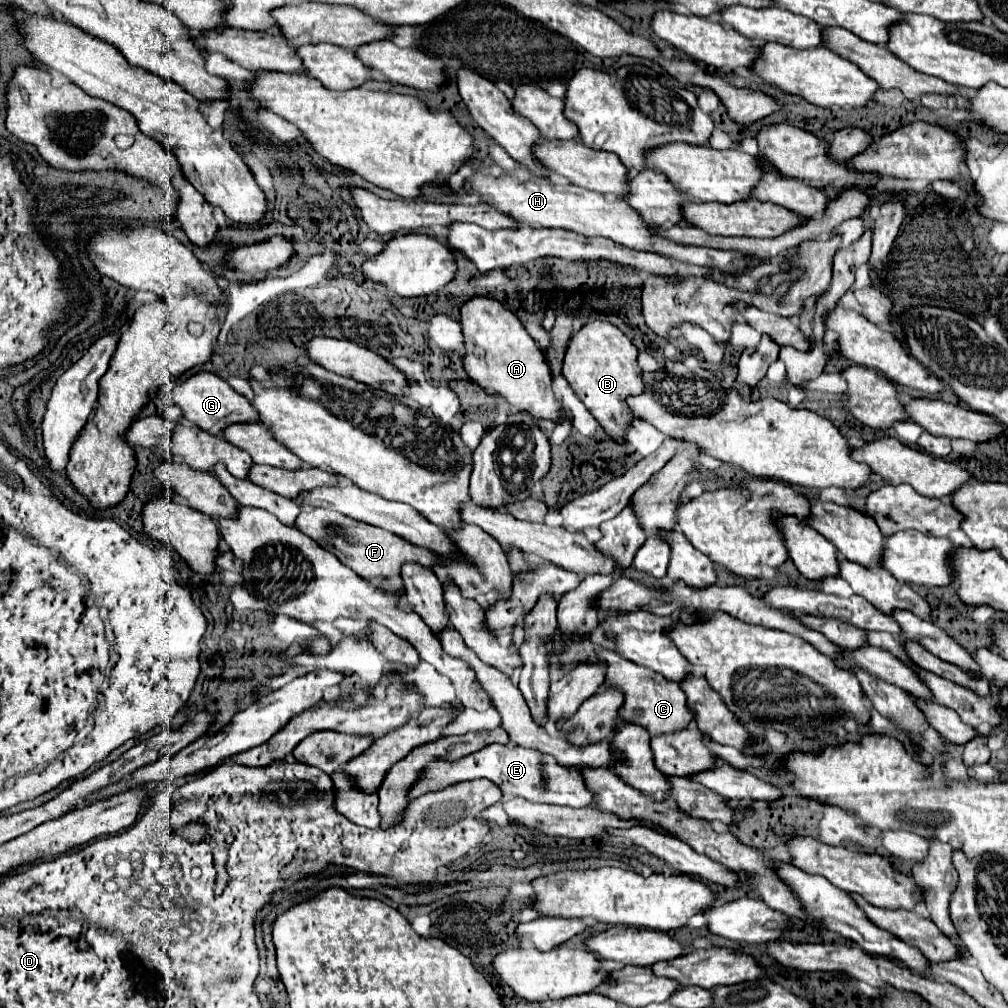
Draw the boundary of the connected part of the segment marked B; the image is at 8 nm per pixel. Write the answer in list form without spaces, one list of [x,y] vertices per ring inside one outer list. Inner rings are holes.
[[[589,321],[569,341],[563,359],[563,377],[605,433],[613,441],[625,443],[625,429],[637,419],[625,399],[645,391],[641,369],[637,365],[637,347],[609,321]]]

